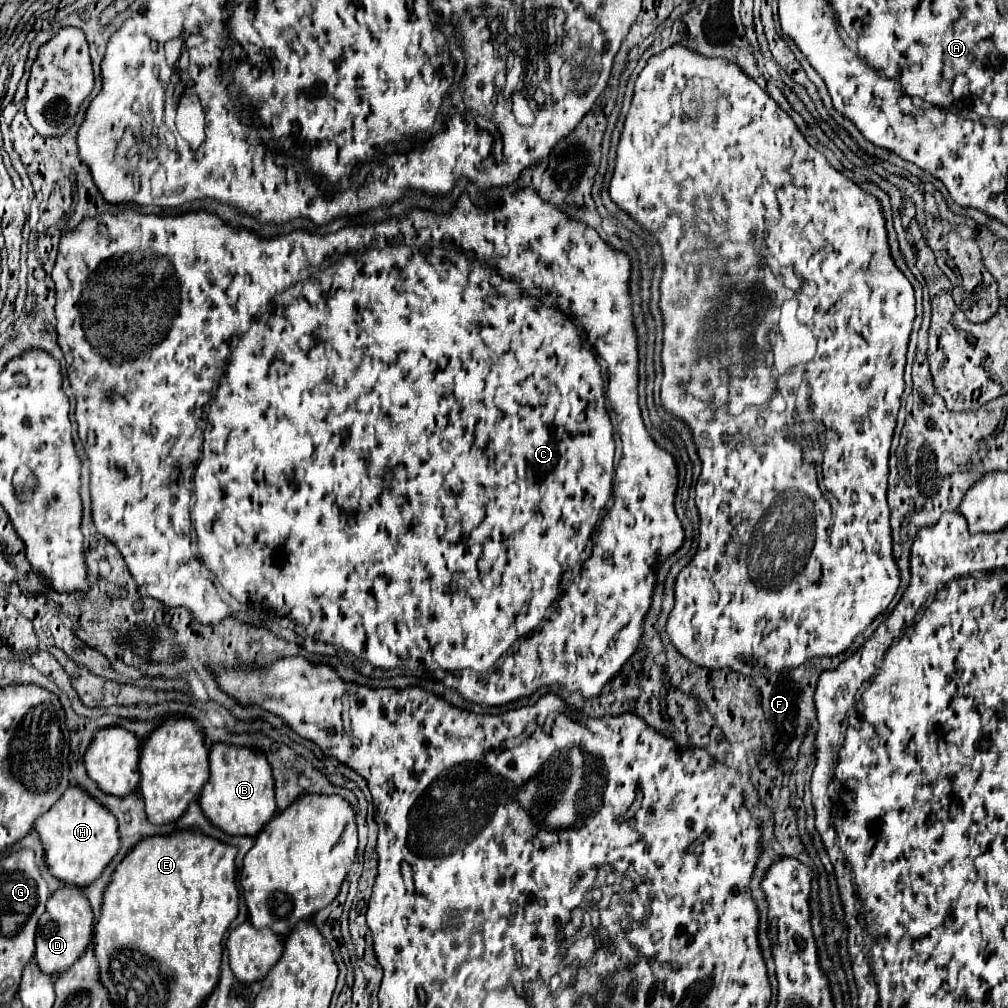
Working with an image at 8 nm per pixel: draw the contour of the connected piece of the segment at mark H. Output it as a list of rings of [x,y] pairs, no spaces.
[[[69,786],[55,806],[51,806],[51,810],[35,822],[35,830],[39,832],[49,872],[57,880],[79,888],[85,888],[97,880],[119,850],[117,818],[113,818],[113,814],[109,814],[101,802],[85,794],[85,790],[79,786]]]

